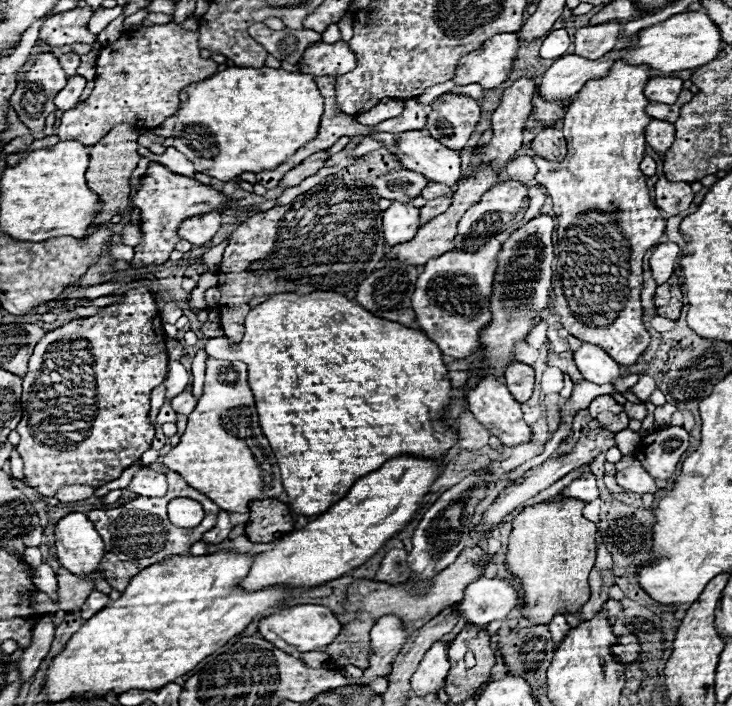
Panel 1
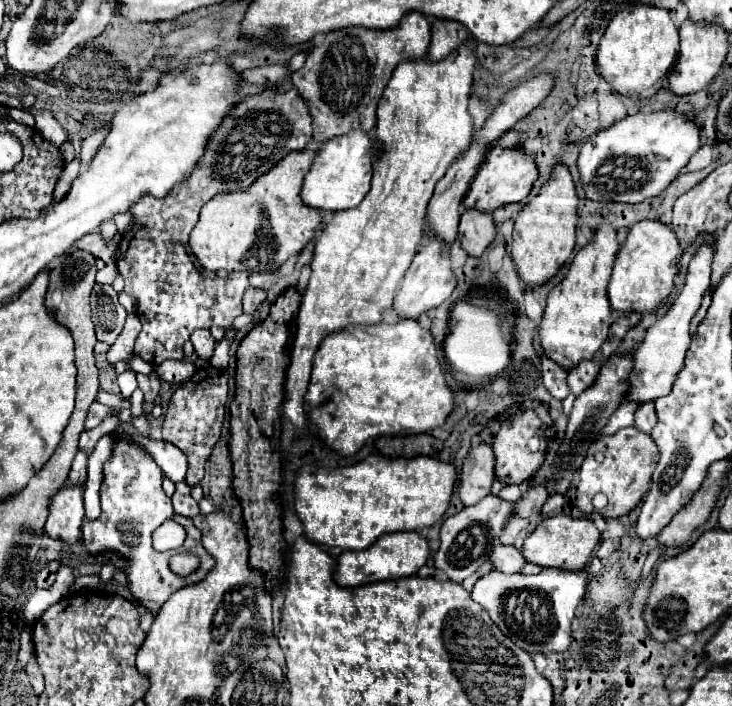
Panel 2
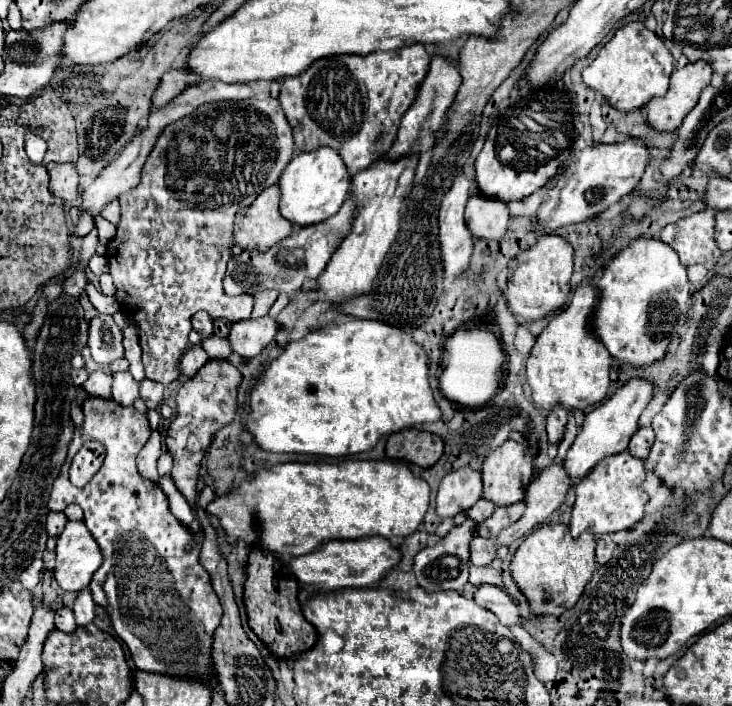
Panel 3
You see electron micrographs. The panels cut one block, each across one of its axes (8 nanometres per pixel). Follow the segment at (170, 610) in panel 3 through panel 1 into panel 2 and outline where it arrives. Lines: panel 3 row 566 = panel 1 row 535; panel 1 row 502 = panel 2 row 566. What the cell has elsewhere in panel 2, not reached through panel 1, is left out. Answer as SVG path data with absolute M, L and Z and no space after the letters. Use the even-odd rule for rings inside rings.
M118 432L116 440L114 440L112 456L104 464L104 480L102 480L102 486L100 486L100 502L102 502L102 516L94 522L86 520L82 524L84 546L92 556L98 556L102 552L116 552L120 558L126 560L126 576L128 576L130 594L144 608L148 608L156 614L158 608L176 590L204 580L204 576L208 576L208 572L212 570L214 560L212 560L212 556L208 556L208 552L202 546L202 532L192 524L192 518L174 514L172 502L162 490L162 470L124 432ZM168 518L172 518L172 520L176 520L178 524L184 526L184 530L186 530L184 546L178 548L178 550L156 552L152 548L152 532L162 522L166 522ZM176 552L196 554L200 558L200 568L194 574L186 576L186 578L176 576L168 566L168 560Z

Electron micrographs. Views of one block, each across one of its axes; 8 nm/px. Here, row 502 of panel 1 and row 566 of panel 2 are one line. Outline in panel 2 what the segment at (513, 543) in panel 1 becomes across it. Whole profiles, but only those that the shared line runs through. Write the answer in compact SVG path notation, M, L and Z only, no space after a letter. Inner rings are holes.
M556 514L542 520L534 532L524 540L522 556L526 562L540 568L560 568L560 570L580 570L588 564L592 552L600 546L600 532L588 518L572 518L566 514Z

